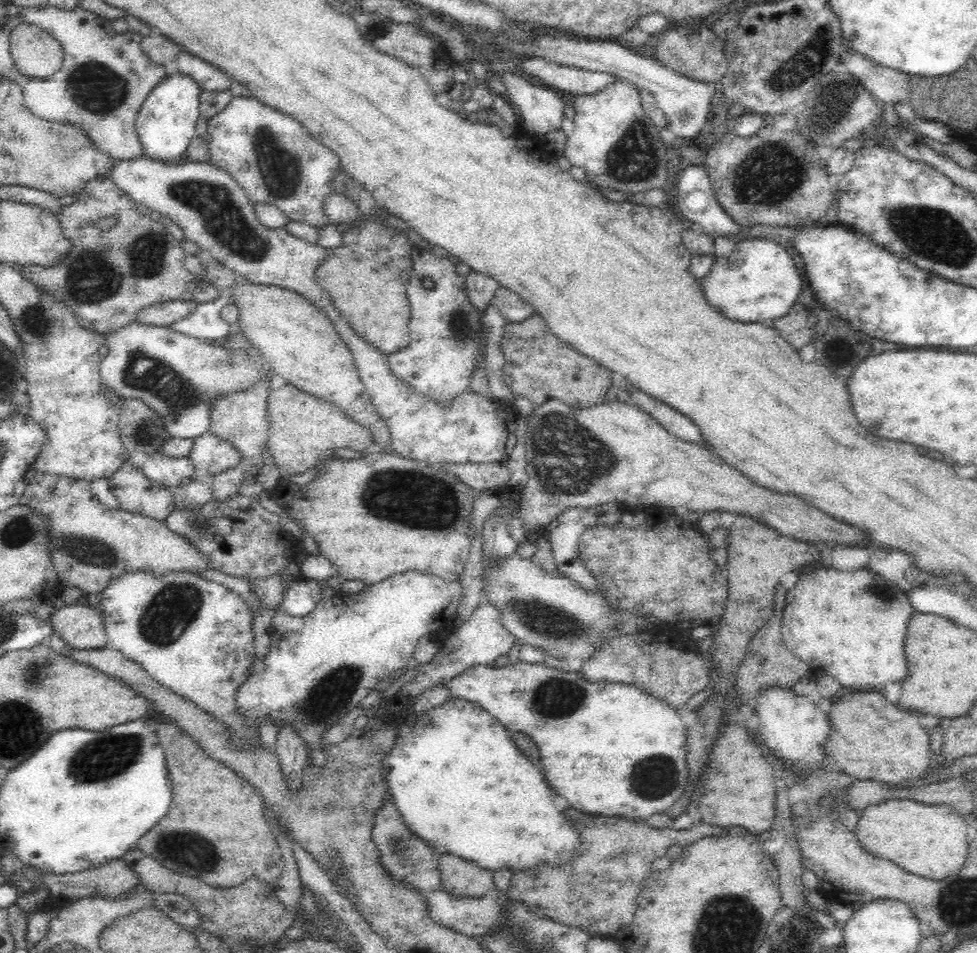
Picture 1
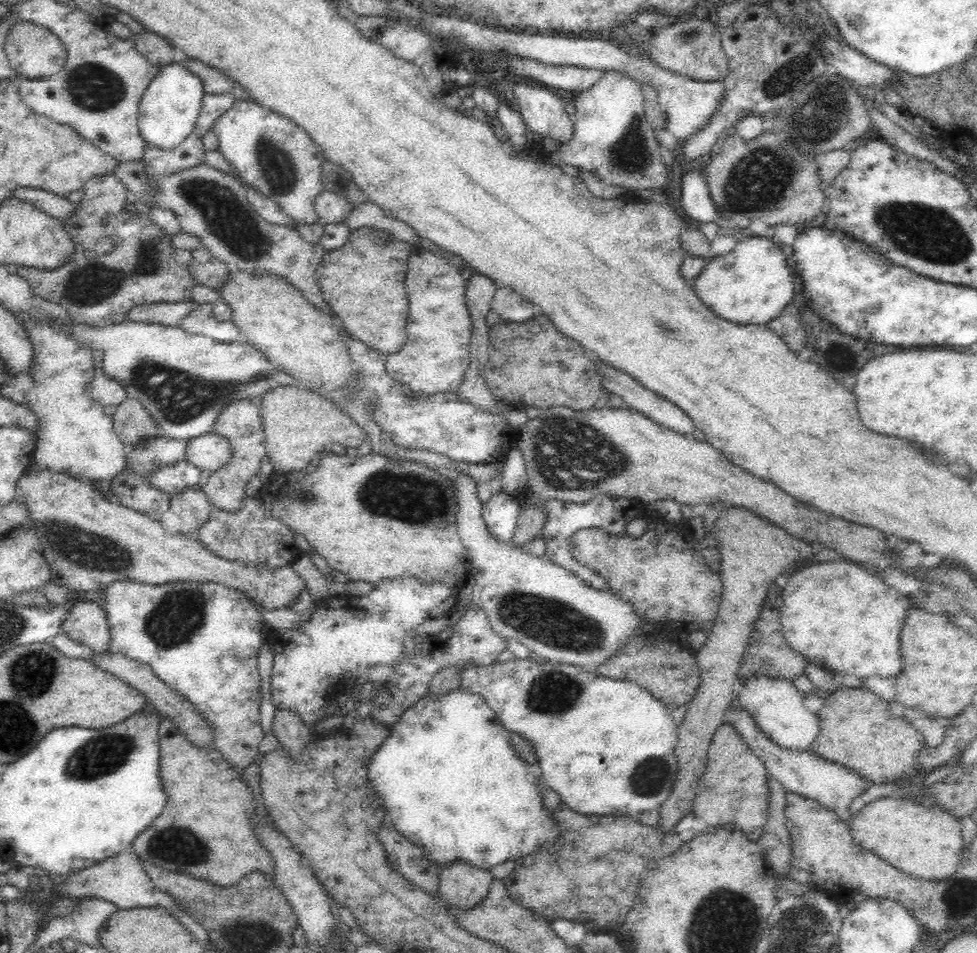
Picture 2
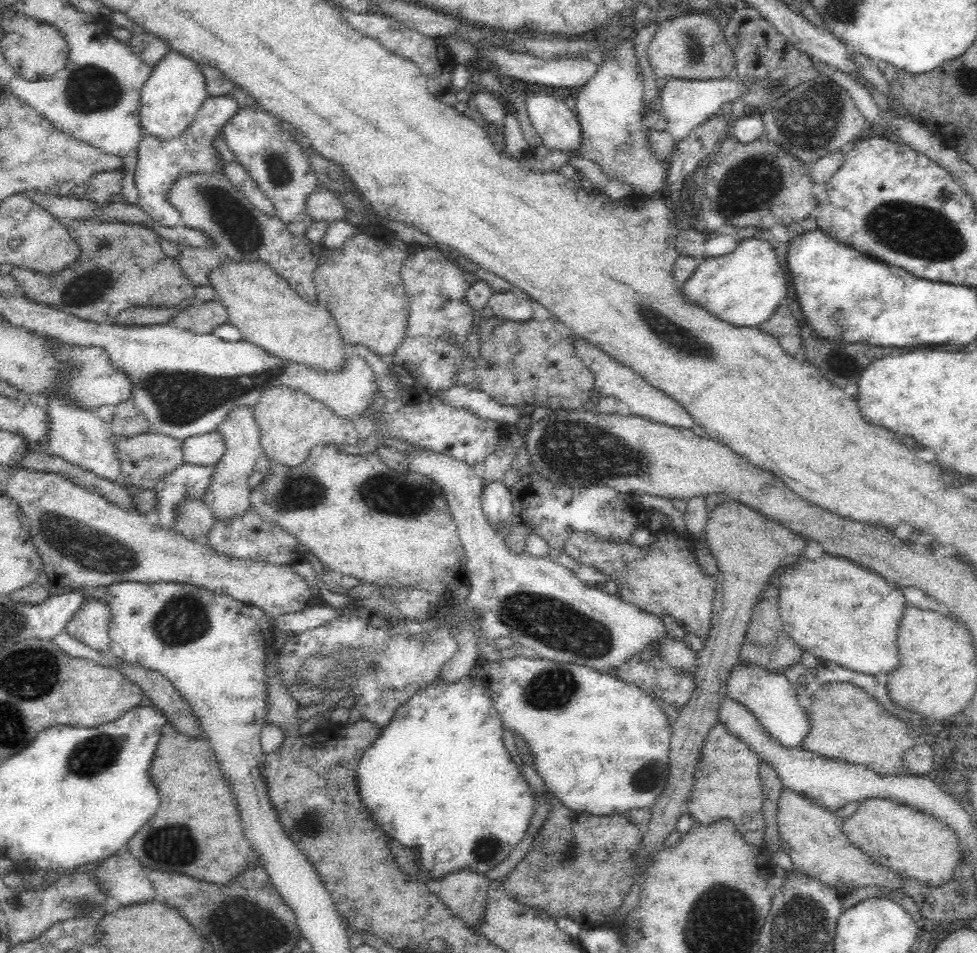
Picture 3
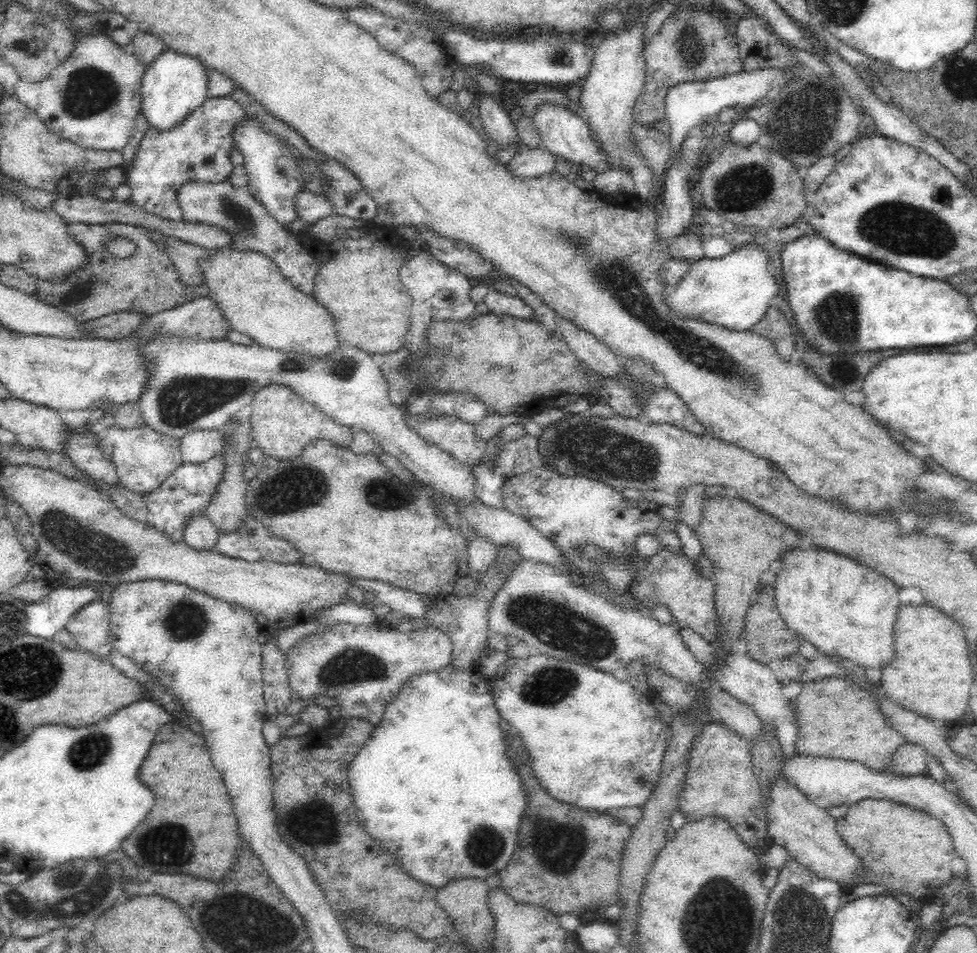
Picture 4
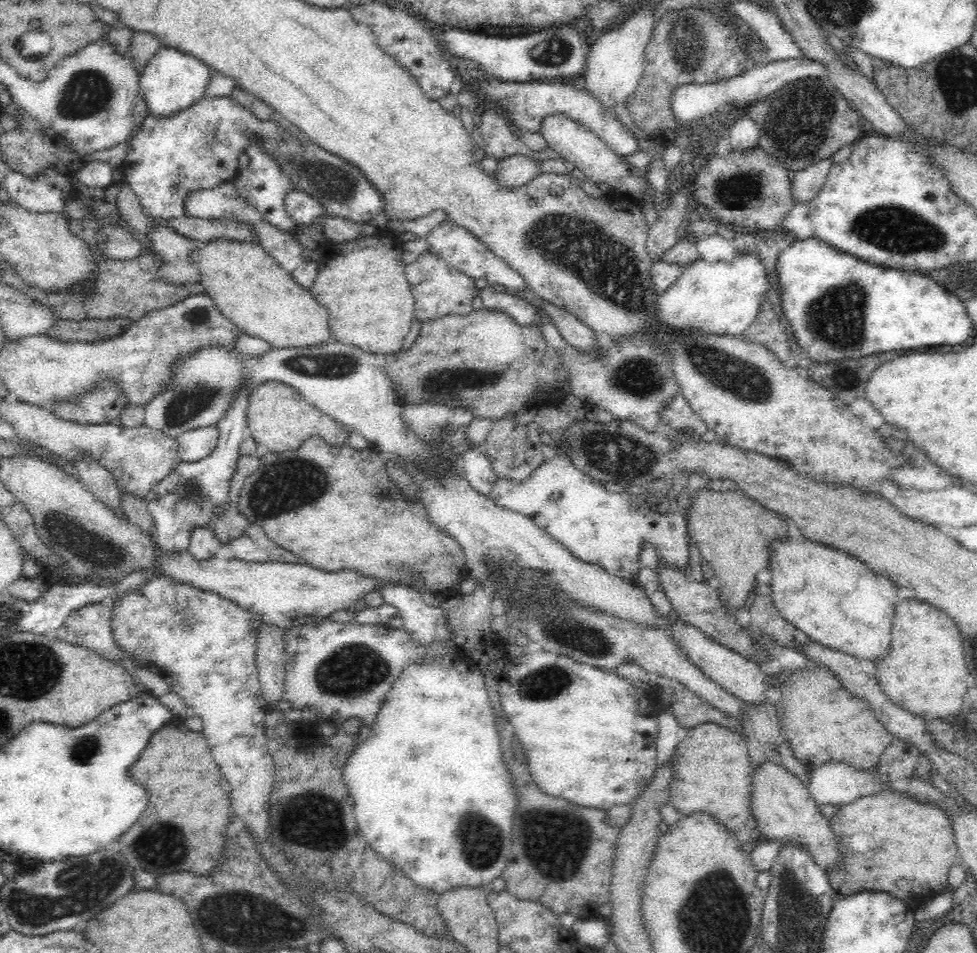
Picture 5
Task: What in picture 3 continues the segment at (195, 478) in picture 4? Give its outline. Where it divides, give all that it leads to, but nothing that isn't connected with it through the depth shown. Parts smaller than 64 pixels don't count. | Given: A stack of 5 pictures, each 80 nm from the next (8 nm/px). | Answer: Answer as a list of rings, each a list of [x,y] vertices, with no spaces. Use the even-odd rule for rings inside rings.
[[[188,463],[174,469],[153,488],[157,496],[157,522],[162,528],[169,528],[176,504],[186,498],[201,498],[204,495],[204,489],[210,485],[215,472],[213,466],[192,466]]]

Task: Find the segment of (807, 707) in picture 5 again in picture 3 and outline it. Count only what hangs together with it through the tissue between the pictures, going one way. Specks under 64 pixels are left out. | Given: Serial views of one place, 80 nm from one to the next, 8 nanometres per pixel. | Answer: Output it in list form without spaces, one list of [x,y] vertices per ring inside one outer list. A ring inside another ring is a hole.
[[[854,682],[819,683],[812,700],[814,703],[807,709],[811,727],[802,746],[804,750],[820,756],[864,765],[880,776],[904,775],[906,751],[918,743],[930,741],[930,737],[912,729],[909,723],[900,721],[875,696]]]

